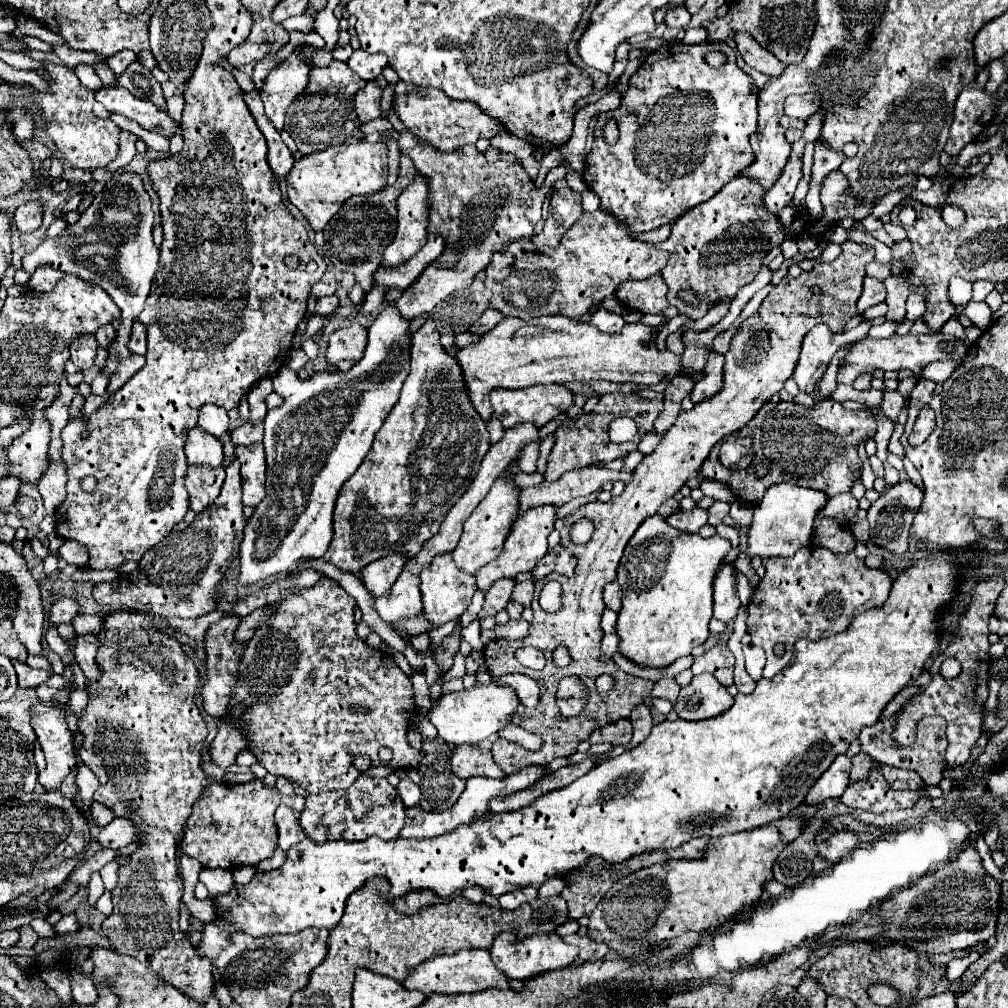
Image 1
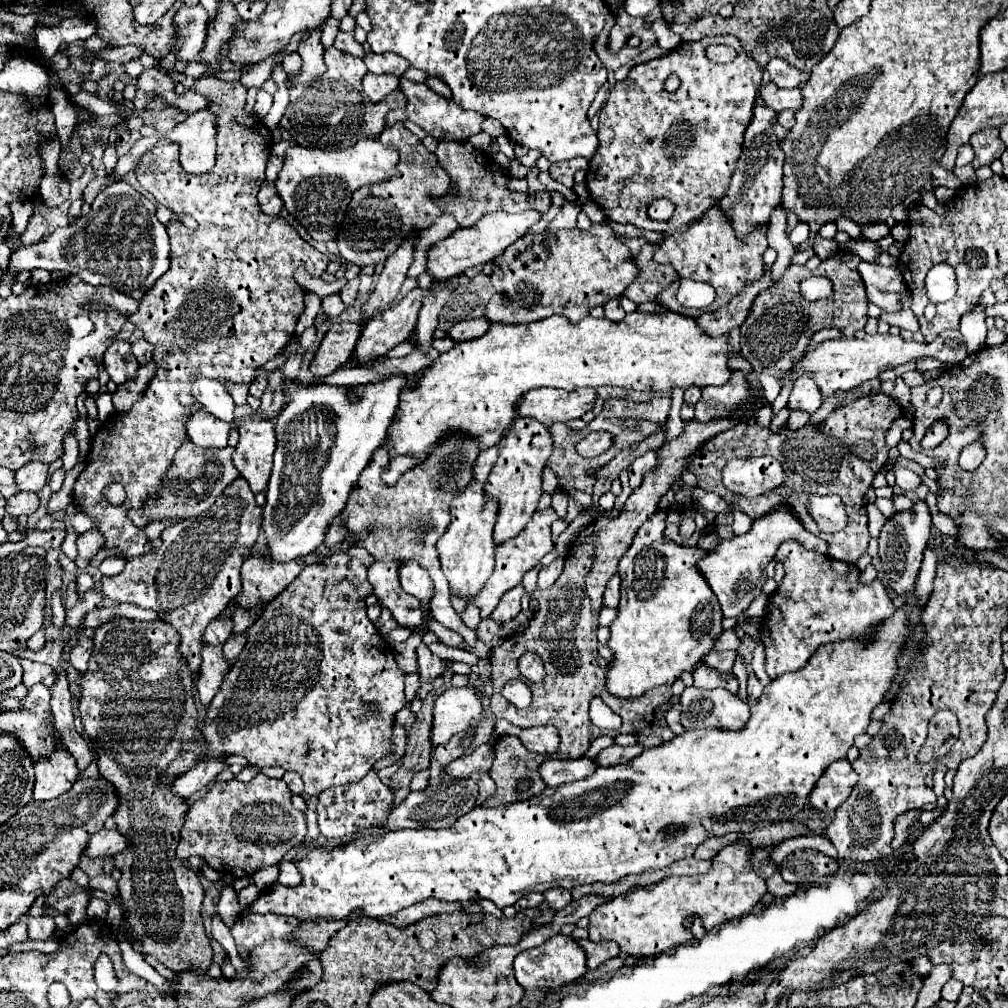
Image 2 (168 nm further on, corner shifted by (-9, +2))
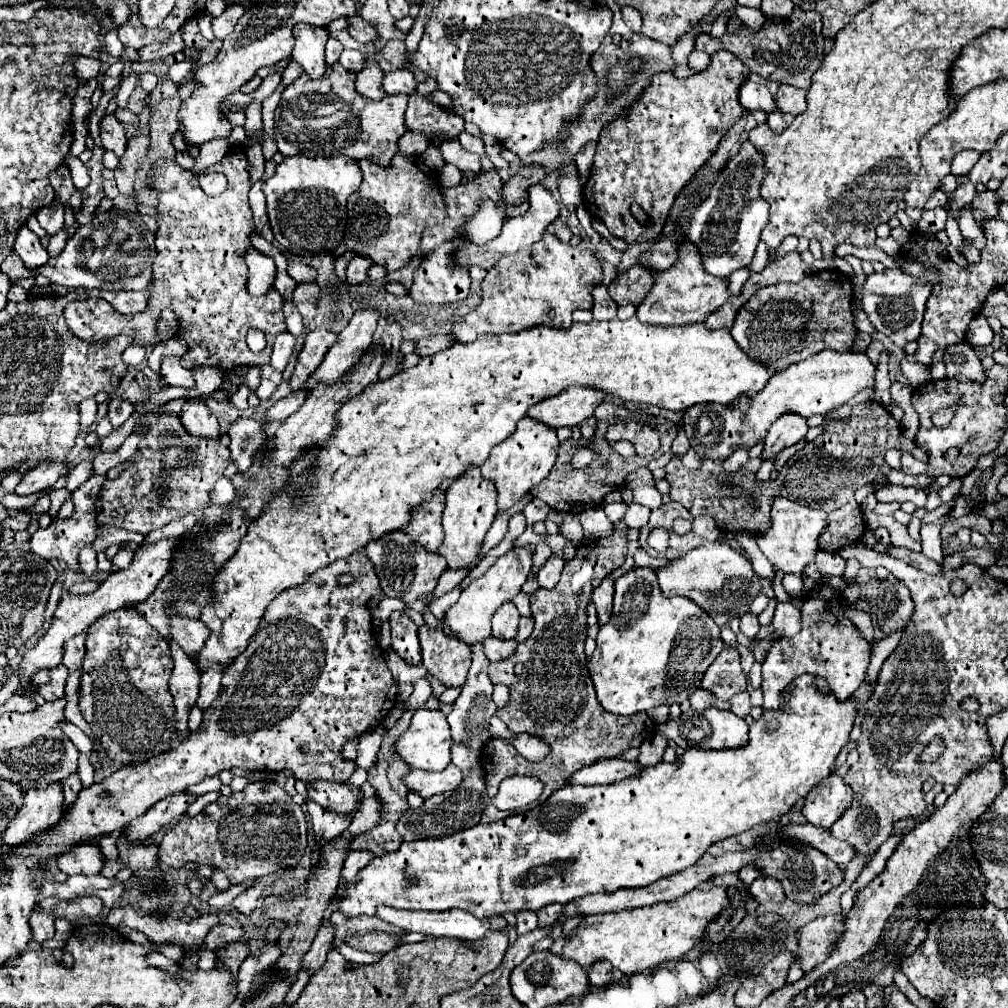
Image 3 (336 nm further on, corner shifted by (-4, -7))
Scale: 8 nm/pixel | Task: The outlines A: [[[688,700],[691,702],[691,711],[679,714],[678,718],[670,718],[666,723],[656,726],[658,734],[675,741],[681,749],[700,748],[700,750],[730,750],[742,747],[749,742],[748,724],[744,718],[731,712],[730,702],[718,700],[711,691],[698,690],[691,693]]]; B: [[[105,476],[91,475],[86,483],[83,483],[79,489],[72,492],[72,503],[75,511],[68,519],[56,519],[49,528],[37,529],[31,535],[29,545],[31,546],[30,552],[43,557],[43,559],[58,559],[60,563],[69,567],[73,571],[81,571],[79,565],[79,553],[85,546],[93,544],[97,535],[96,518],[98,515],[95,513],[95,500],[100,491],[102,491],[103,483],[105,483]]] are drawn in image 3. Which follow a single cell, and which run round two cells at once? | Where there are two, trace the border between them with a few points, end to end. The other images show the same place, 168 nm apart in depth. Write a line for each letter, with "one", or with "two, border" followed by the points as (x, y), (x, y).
A: two, border (691, 708), (703, 710), (707, 706), (714, 705), (718, 708), (729, 710)
B: one

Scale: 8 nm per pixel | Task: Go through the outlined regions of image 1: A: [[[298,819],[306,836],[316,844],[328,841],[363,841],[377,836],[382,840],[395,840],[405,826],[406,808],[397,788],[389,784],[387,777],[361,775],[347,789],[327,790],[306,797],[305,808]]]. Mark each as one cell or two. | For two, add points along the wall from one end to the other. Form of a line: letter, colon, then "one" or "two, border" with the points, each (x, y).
A: one

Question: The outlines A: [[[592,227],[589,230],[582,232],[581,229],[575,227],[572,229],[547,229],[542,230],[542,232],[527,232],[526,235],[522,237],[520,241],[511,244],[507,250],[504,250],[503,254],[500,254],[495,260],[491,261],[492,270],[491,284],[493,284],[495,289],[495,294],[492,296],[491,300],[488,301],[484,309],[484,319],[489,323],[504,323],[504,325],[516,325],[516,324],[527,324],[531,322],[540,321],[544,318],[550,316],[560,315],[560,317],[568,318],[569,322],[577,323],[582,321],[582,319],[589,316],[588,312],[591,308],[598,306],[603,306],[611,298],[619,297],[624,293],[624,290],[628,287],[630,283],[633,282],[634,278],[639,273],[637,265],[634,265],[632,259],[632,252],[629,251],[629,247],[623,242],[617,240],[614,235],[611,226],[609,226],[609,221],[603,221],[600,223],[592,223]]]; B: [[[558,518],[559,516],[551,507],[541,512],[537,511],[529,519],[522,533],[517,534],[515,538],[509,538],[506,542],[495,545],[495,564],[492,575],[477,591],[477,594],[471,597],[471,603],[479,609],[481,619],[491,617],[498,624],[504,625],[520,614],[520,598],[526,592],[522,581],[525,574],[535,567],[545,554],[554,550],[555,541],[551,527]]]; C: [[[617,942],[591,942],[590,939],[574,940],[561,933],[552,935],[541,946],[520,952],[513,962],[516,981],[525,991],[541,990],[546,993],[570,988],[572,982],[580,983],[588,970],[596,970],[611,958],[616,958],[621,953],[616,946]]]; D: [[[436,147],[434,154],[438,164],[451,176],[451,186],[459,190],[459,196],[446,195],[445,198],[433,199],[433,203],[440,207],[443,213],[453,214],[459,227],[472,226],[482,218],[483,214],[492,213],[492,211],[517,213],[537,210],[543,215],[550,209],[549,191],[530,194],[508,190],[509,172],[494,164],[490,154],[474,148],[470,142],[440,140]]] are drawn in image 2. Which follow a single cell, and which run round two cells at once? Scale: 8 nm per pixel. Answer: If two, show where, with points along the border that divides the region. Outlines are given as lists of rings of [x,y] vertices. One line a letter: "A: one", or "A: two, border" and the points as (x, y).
A: one
B: two, border (521, 585), (514, 585), (499, 599), (491, 611), (491, 616)
C: two, border (578, 941), (577, 943), (585, 954), (586, 967), (588, 969)
D: one

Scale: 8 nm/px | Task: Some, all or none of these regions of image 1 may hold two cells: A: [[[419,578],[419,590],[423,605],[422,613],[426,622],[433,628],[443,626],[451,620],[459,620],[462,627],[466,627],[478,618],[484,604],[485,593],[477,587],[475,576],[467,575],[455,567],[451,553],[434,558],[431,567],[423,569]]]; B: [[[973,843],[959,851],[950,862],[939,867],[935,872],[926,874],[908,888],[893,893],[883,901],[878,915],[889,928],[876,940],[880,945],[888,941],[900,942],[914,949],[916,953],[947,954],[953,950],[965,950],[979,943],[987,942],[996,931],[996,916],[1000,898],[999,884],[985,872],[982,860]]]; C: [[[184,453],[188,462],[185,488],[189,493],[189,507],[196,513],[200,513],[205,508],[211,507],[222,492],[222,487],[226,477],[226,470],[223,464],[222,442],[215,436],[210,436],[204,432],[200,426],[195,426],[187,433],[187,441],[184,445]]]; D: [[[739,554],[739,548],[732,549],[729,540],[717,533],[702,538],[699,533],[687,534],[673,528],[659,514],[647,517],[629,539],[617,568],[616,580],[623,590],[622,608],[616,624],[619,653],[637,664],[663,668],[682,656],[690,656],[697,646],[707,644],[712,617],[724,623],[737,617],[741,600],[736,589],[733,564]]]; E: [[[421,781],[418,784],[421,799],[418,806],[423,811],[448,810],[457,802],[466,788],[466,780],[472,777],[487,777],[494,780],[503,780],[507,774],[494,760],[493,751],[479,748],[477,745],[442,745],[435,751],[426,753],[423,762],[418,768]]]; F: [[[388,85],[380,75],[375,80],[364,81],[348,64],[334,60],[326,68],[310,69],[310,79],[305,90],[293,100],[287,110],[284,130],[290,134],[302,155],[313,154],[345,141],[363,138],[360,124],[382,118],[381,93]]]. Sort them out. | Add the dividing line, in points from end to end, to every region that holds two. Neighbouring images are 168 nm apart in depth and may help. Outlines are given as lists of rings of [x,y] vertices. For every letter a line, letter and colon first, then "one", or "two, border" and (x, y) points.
A: two, border (477, 587), (468, 605), (460, 614), (459, 619)
B: one
C: two, border (221, 465), (217, 467), (203, 464), (189, 466)
D: two, border (732, 549), (724, 557), (712, 584), (713, 616)
E: two, border (454, 745), (449, 754), (449, 764), (452, 771), (465, 781)
F: two, border (366, 81), (354, 94), (353, 98), (353, 109), (360, 123)

